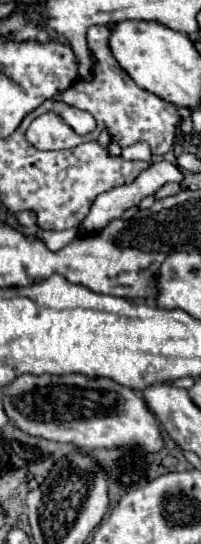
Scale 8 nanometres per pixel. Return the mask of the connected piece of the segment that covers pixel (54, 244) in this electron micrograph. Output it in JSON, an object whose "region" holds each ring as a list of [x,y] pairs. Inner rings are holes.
{"region":[[[72,227],[72,229],[66,229],[66,231],[44,231],[44,229],[36,229],[32,235],[36,239],[40,239],[50,251],[60,251],[62,247],[66,247],[78,235],[78,227]]]}

